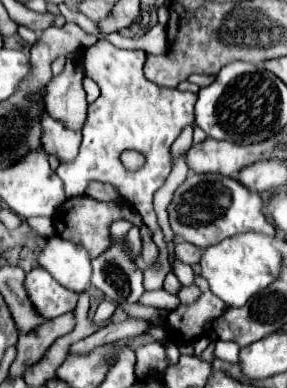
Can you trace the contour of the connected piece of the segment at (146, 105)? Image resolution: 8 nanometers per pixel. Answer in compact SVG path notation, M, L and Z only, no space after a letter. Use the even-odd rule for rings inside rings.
M99 40L95 46L89 46L85 50L85 60L83 60L83 70L85 76L93 78L99 88L101 96L89 104L89 116L83 128L83 142L81 150L71 164L61 164L57 168L57 176L63 180L63 190L67 198L73 196L83 196L85 186L89 180L99 180L105 184L111 184L121 200L125 200L129 206L133 206L143 222L149 226L151 232L159 228L157 216L153 212L153 194L157 188L163 186L165 178L171 172L171 158L169 158L169 148L177 134L173 134L173 116L171 116L171 104L195 104L197 94L193 92L181 92L177 88L163 88L157 86L143 76L143 64L145 64L145 50L137 50L137 94L123 94L127 86L127 70L125 64L113 58L113 62L107 62L97 52L91 52L93 48L99 48L101 44L109 46L107 40ZM123 150L139 150L147 156L147 162L143 168L137 172L125 170L125 166L119 160L119 154Z

